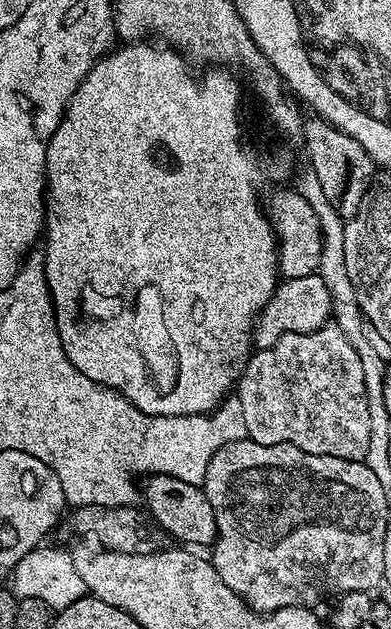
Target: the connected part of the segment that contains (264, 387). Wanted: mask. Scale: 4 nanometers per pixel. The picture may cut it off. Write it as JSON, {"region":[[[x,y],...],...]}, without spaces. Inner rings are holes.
{"region":[[[335,323],[309,333],[287,333],[265,349],[256,349],[238,382],[247,440],[302,447],[312,455],[364,461],[374,414],[368,406],[368,381],[356,345]]]}

